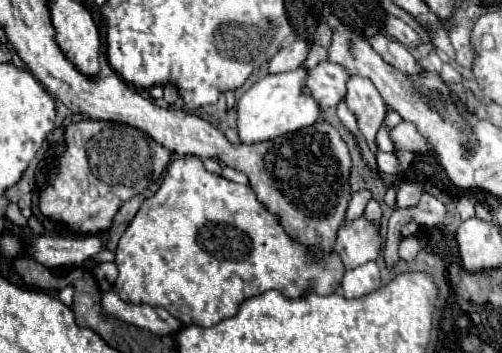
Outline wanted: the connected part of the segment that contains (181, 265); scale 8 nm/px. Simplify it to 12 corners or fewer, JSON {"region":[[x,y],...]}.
{"region":[[193,155],[115,249],[121,299],[211,327],[337,293],[251,185]]}

